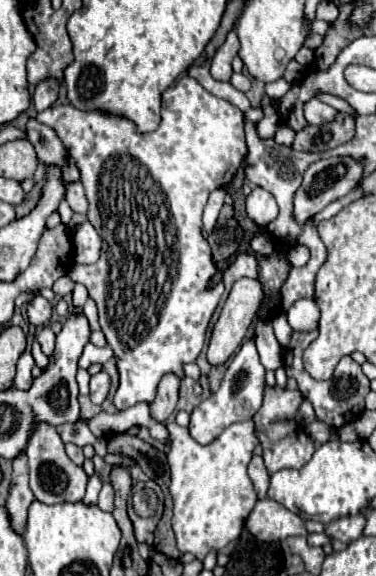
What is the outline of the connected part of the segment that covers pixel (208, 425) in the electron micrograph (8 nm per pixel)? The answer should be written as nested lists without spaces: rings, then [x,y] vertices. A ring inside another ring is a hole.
[[[247,339],[247,341],[243,341],[243,345],[235,353],[235,357],[231,359],[231,363],[229,363],[229,367],[225,371],[225,377],[221,381],[221,387],[209,399],[201,401],[199,407],[195,407],[195,411],[191,413],[189,431],[191,431],[193,439],[197,443],[201,443],[201,445],[207,445],[227,425],[251,419],[257,413],[257,409],[261,407],[263,393],[265,393],[265,367],[259,361],[255,339]]]

